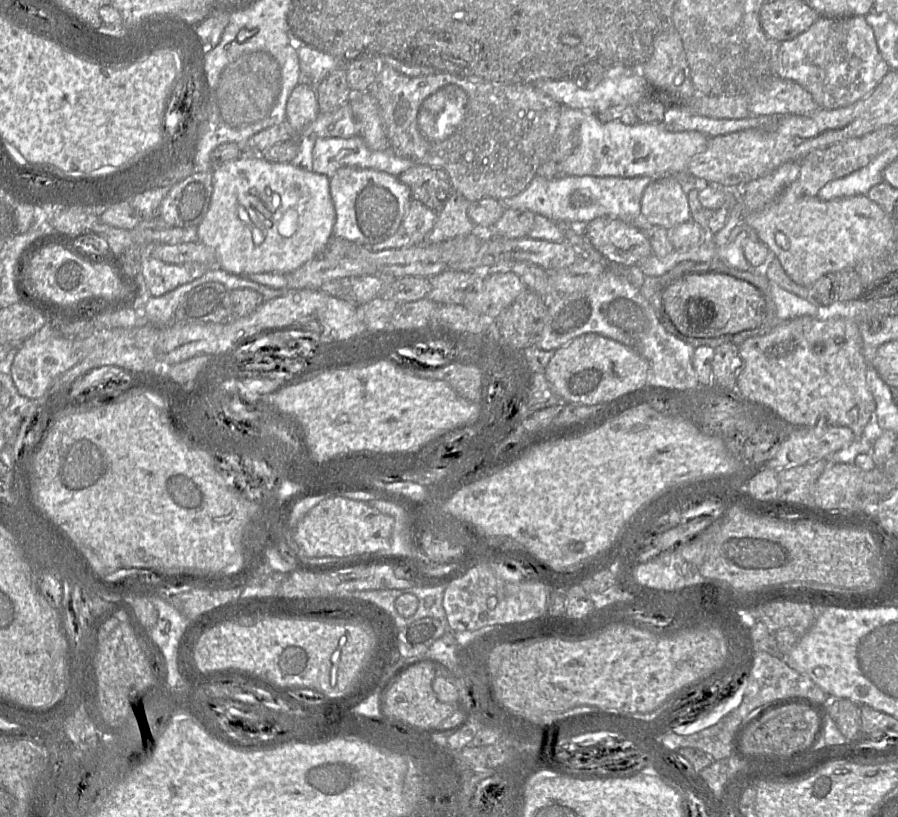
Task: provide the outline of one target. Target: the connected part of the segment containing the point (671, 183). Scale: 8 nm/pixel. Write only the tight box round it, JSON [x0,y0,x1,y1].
[641,176,691,230]

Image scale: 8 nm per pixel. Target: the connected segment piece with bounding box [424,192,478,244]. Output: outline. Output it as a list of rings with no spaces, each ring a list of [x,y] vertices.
[[[453,192],[437,220],[425,238],[424,244],[439,244],[458,236],[465,236],[478,230],[468,217],[470,202],[461,194]]]

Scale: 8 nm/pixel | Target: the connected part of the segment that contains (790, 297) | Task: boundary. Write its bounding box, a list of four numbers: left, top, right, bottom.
[769,282,817,321]

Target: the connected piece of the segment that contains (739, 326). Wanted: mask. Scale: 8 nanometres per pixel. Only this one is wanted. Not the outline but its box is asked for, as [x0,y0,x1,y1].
[662,272,766,338]

